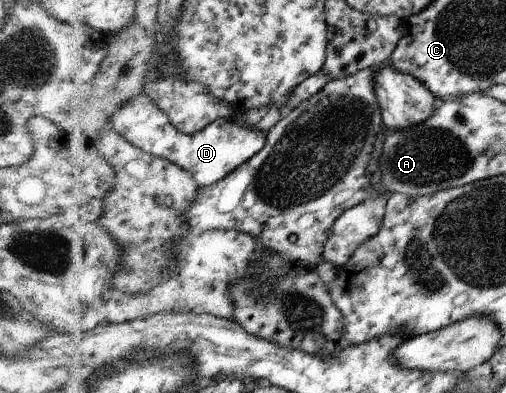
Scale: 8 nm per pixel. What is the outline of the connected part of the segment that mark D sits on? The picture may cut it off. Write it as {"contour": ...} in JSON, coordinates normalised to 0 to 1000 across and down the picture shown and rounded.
{"contour":[[[289,237],[279,239],[241,277],[225,288],[223,328],[247,354],[257,356],[275,379],[304,397],[332,405],[375,435],[395,476],[421,473],[445,455],[470,425],[494,410],[524,372],[534,351],[532,333],[502,326],[492,316],[474,316],[466,293],[455,300],[433,300],[383,341],[354,333],[352,323]]]}

